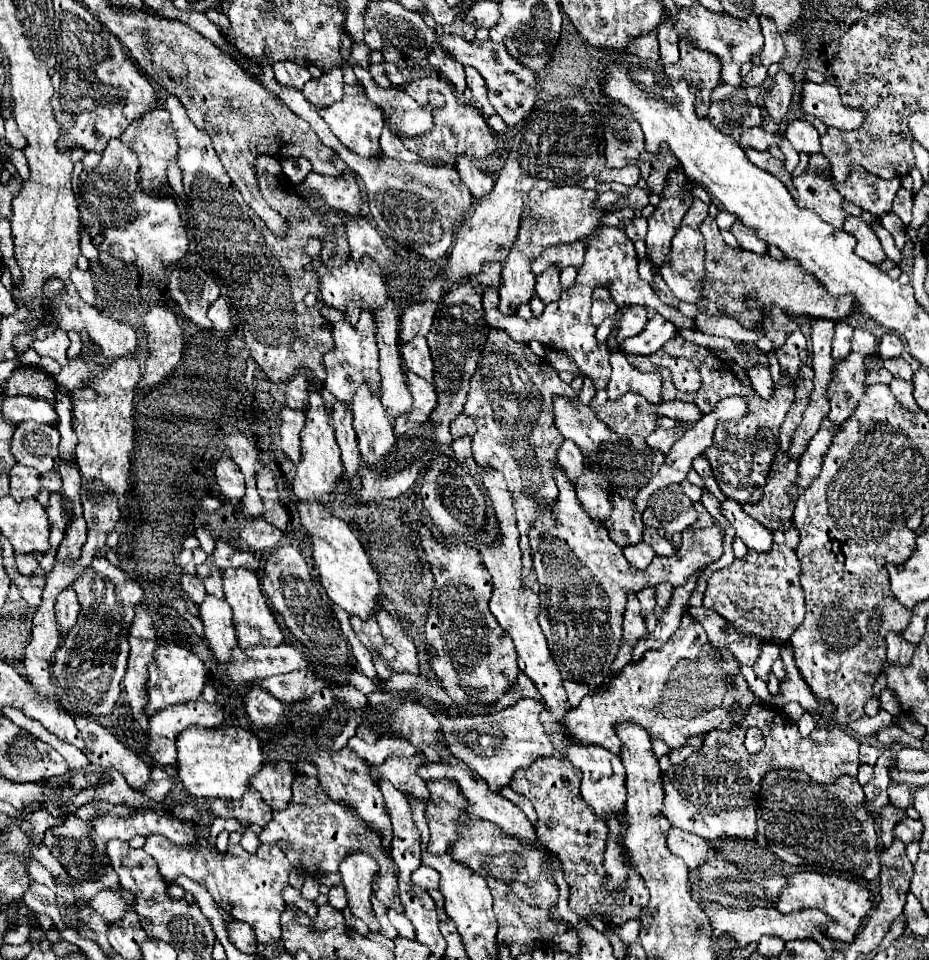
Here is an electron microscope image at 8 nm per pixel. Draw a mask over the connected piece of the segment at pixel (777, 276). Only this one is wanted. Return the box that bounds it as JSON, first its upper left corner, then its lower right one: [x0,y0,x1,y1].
[700,217,854,329]

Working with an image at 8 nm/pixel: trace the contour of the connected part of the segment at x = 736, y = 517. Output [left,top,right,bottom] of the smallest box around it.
[720,497,772,551]

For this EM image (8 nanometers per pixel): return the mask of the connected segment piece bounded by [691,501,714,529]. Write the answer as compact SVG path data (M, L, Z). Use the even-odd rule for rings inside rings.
M695 502L694 508L698 509L700 517L698 517L698 521L691 526L693 529L703 529L714 526L714 517L712 517L712 515L706 511L706 507L704 507L702 502Z

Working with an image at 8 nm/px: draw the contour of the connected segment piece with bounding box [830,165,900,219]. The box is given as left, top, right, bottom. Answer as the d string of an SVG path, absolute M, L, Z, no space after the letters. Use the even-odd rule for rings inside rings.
M860 165L850 167L846 183L840 185L834 181L834 177L830 177L830 181L842 197L854 201L864 211L872 213L878 219L892 209L894 195L900 189L898 177L886 181L886 179L880 179L872 173L866 173L866 169L862 169Z

